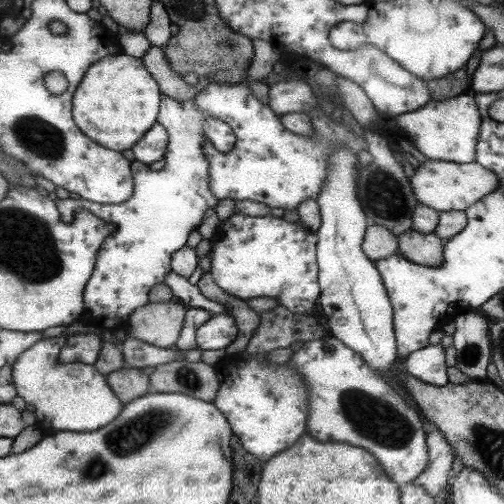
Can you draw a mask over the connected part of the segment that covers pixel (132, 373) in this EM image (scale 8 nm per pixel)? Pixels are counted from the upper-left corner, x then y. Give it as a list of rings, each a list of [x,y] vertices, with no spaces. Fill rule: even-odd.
[[[122,367],[110,372],[106,377],[111,390],[115,392],[124,405],[144,397],[151,389],[148,376],[137,368]]]

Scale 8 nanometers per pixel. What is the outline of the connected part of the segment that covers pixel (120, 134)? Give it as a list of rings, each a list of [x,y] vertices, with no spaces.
[[[120,53],[96,62],[84,76],[84,82],[80,82],[74,98],[80,130],[84,130],[88,138],[96,138],[102,146],[122,152],[132,148],[140,140],[140,134],[144,136],[154,126],[162,94],[140,58]]]

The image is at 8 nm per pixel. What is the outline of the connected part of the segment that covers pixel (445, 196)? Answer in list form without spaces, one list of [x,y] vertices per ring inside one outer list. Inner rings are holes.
[[[430,159],[420,164],[409,181],[417,201],[438,212],[465,212],[466,209],[477,204],[484,197],[493,194],[500,184],[494,171],[480,166],[480,163],[476,161],[460,164]]]

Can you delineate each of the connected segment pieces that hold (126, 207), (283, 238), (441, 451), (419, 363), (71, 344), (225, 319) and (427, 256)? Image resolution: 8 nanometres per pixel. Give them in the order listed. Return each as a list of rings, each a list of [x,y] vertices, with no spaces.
[[[166,97],[160,106],[160,122],[162,127],[167,128],[171,135],[167,154],[163,158],[166,165],[161,170],[152,170],[147,166],[137,164],[135,173],[135,196],[128,201],[117,205],[98,204],[89,199],[68,198],[59,199],[60,214],[63,215],[64,223],[72,223],[76,210],[88,210],[96,218],[101,218],[107,224],[114,227],[111,236],[104,241],[103,248],[100,248],[99,260],[96,261],[95,272],[88,281],[87,288],[83,292],[86,300],[87,313],[91,316],[91,323],[102,329],[116,330],[125,327],[131,314],[136,309],[143,308],[150,302],[151,290],[156,285],[163,284],[167,280],[168,273],[172,272],[171,260],[176,252],[182,249],[192,230],[196,231],[206,210],[216,208],[219,200],[210,189],[210,164],[202,151],[204,142],[210,141],[220,152],[230,152],[236,142],[235,133],[232,128],[213,116],[206,115],[196,105],[196,99],[176,101],[175,98]]]
[[[234,213],[219,225],[216,234],[210,239],[211,272],[214,282],[224,292],[247,301],[251,298],[268,296],[278,300],[280,306],[294,314],[310,314],[316,306],[318,296],[322,296],[319,286],[319,264],[316,264],[317,233],[312,233],[299,222],[288,222],[282,217],[270,214],[263,217],[251,217]]]
[[[433,427],[427,429],[427,446],[430,448],[430,464],[426,472],[416,477],[413,483],[422,486],[428,494],[438,497],[450,485],[449,474],[456,455],[442,432]]]
[[[440,343],[429,345],[406,357],[405,372],[428,385],[447,386],[449,381],[444,357],[445,350]]]
[[[76,333],[67,338],[64,354],[60,354],[60,360],[64,364],[82,362],[83,364],[94,365],[99,361],[103,345],[100,336]]]
[[[220,313],[212,315],[198,331],[198,348],[205,350],[222,350],[232,345],[239,337],[238,324],[231,315]]]
[[[412,228],[400,234],[399,254],[422,266],[440,266],[444,262],[443,241],[436,233],[422,234]]]

